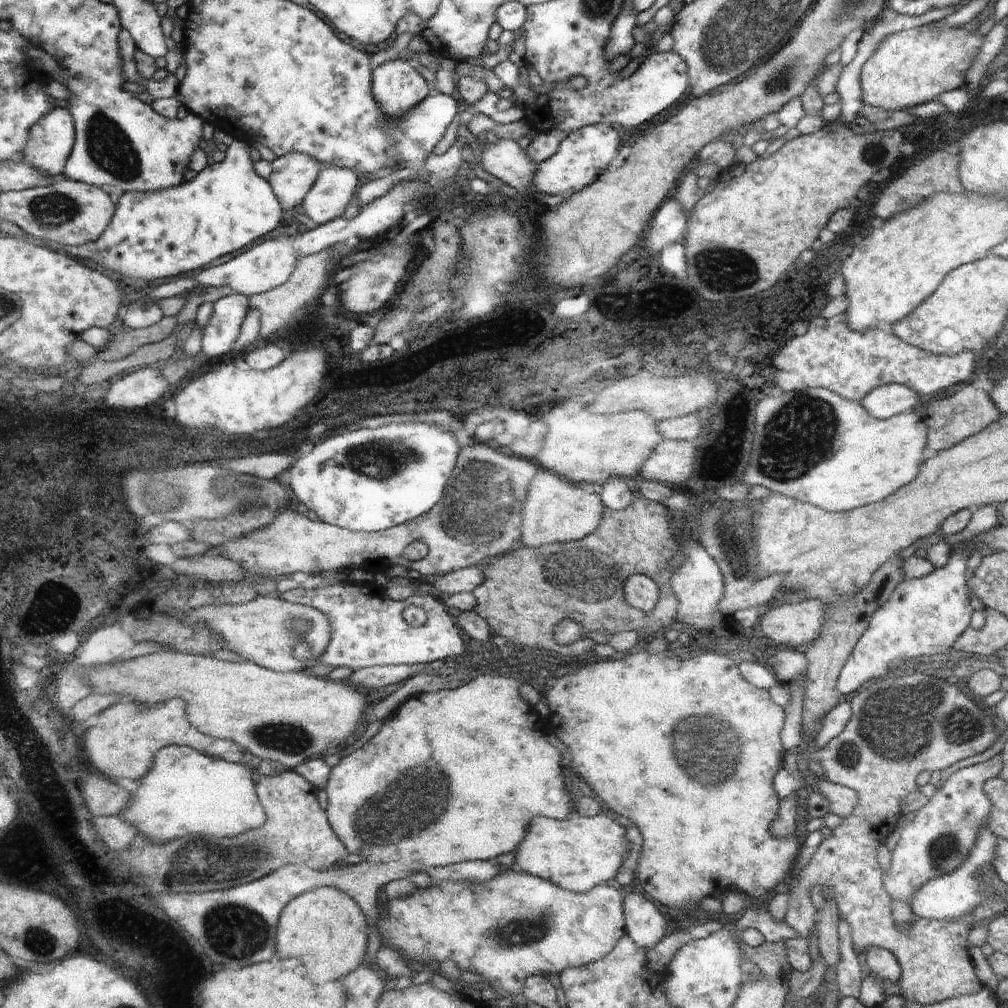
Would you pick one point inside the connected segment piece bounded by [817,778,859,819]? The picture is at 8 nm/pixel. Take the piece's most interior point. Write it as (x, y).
(843, 800)

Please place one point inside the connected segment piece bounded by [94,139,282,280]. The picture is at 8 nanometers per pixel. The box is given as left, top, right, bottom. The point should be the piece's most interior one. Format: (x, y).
(162, 234)

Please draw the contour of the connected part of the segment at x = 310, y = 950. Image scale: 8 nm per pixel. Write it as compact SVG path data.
M320 887L297 896L283 908L279 919L275 942L280 944L280 952L276 954L280 958L300 958L316 984L342 980L365 962L366 944L373 930L368 928L362 911L351 896L334 887Z

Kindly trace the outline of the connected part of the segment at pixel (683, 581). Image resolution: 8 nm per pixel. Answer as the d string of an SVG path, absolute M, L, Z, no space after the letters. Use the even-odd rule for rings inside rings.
M687 541L682 543L682 550L687 552L688 560L684 565L680 565L672 575L671 587L679 597L679 622L686 622L694 628L704 628L713 630L723 628L728 616L722 614L718 608L718 603L724 592L724 579L720 569L714 559L700 546L687 546Z

